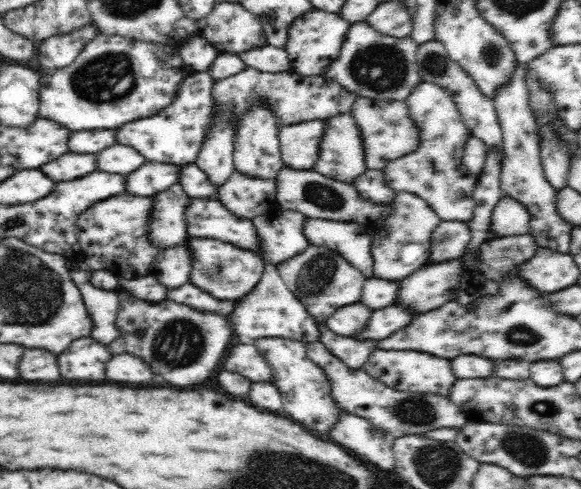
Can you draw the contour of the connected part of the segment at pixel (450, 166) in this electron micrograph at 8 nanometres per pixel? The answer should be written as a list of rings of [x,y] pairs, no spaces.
[[[421,81],[413,87],[412,92],[406,97],[408,104],[408,112],[412,116],[412,120],[416,122],[418,130],[420,130],[420,144],[417,149],[400,157],[399,159],[390,161],[383,169],[386,184],[395,192],[406,191],[422,196],[422,199],[428,202],[432,210],[439,216],[441,221],[464,221],[472,220],[475,205],[477,202],[477,175],[472,175],[464,166],[464,147],[471,135],[471,131],[463,122],[461,113],[456,107],[456,103],[448,94],[446,89],[442,88],[436,82]]]

